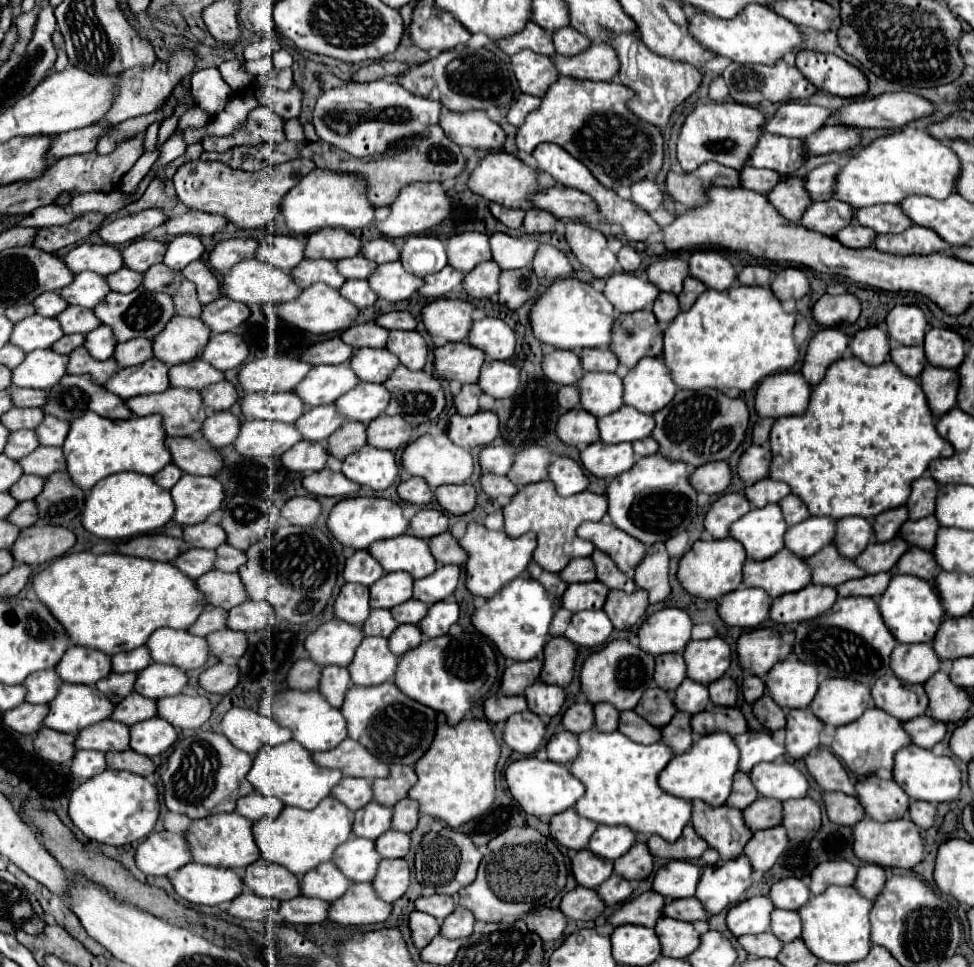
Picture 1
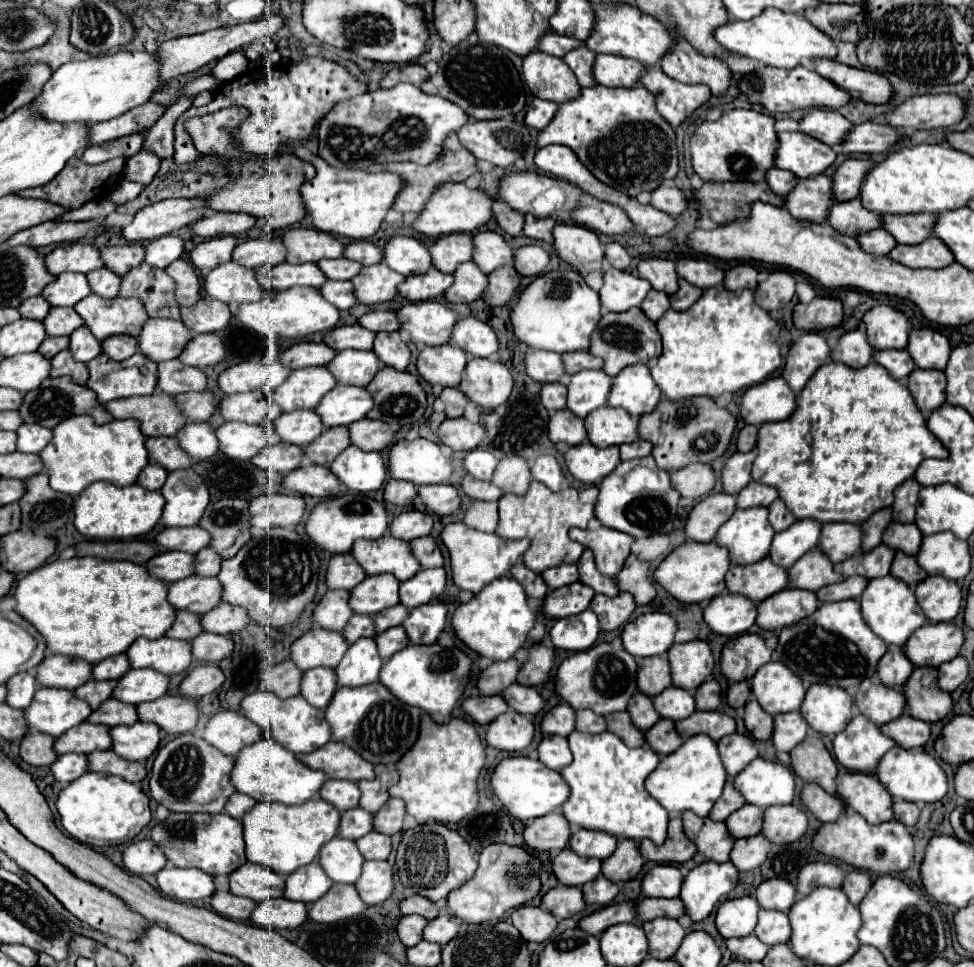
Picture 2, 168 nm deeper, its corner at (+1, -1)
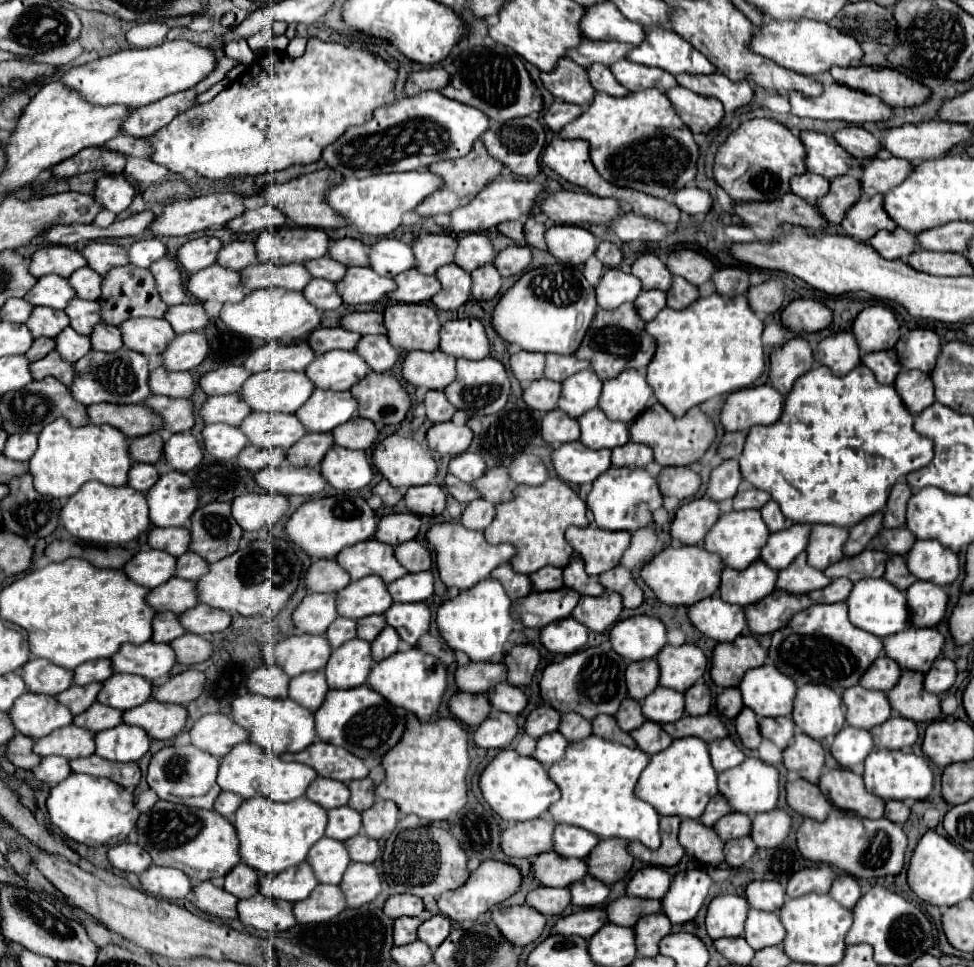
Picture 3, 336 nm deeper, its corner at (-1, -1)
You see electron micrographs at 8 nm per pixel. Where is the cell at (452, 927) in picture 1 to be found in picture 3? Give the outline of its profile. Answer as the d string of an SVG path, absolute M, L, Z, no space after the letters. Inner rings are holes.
M436 915L420 925L418 939L422 939L426 945L430 945L430 949L436 949L450 935L450 931L452 931L450 919L444 915Z

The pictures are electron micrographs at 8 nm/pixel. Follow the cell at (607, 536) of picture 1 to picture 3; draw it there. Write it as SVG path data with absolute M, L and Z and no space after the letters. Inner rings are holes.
M568 527L566 541L578 551L586 563L586 573L598 575L620 563L630 545L628 531L606 531L598 527Z

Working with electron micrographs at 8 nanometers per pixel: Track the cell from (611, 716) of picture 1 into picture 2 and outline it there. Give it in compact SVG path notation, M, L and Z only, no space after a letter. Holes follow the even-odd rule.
M590 709L578 711L576 713L576 731L586 731L586 733L602 733L606 731L606 719L602 715L596 715Z

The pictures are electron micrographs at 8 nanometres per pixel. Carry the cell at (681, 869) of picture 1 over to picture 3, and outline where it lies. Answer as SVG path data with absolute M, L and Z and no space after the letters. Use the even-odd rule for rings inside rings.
M644 867L636 871L632 881L628 883L628 895L642 899L662 899L672 885L672 875L666 873L662 867Z

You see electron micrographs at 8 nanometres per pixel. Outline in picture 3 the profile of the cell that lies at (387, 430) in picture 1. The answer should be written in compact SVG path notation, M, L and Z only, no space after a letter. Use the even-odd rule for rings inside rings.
M354 417L346 425L334 429L334 441L346 449L370 449L376 445L380 429L362 417Z

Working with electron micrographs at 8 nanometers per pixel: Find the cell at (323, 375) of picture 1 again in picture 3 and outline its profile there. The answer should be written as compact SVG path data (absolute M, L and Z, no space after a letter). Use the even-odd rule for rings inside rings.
M262 371L254 373L240 393L254 411L296 413L314 389L304 371Z

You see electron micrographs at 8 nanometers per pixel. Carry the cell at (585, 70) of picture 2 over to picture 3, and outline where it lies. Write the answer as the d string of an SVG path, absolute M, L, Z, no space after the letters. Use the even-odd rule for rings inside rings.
M602 63L590 65L586 69L586 73L588 73L588 79L590 79L590 83L596 91L604 91L604 93L610 93L614 97L622 97L622 95L628 93L626 89L622 89L622 85L618 85L618 81L614 81L614 75Z

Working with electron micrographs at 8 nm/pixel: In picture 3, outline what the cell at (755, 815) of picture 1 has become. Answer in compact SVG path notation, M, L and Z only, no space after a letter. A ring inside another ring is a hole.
M730 813L726 817L722 817L722 821L718 821L714 825L716 833L722 837L722 841L728 839L738 839L738 837L746 837L750 835L750 817L744 813Z

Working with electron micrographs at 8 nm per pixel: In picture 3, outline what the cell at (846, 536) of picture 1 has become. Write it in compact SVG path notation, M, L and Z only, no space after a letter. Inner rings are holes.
M814 525L810 533L810 545L806 547L810 565L824 571L832 563L838 563L844 559L846 541L848 529L836 525Z

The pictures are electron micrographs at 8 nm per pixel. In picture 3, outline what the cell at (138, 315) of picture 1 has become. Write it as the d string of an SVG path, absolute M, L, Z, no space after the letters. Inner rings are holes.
M74 299L74 301L70 301L70 307L66 307L64 311L70 317L70 327L74 327L82 335L92 335L94 327L98 323L102 323L98 301Z

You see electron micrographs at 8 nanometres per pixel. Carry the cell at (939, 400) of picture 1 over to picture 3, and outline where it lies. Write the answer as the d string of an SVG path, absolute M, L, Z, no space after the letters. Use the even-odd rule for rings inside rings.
M902 369L898 375L898 381L894 381L894 387L898 395L902 397L906 409L916 417L920 415L926 407L930 407L934 399L934 383L928 373L916 371L916 369Z

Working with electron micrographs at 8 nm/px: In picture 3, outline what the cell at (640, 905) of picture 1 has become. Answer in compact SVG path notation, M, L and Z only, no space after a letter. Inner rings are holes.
M594 907L594 909L580 909L578 913L572 913L568 917L562 917L556 925L556 933L566 933L566 935L578 935L590 939L596 931L600 931L602 925L608 923L608 913L604 907Z

